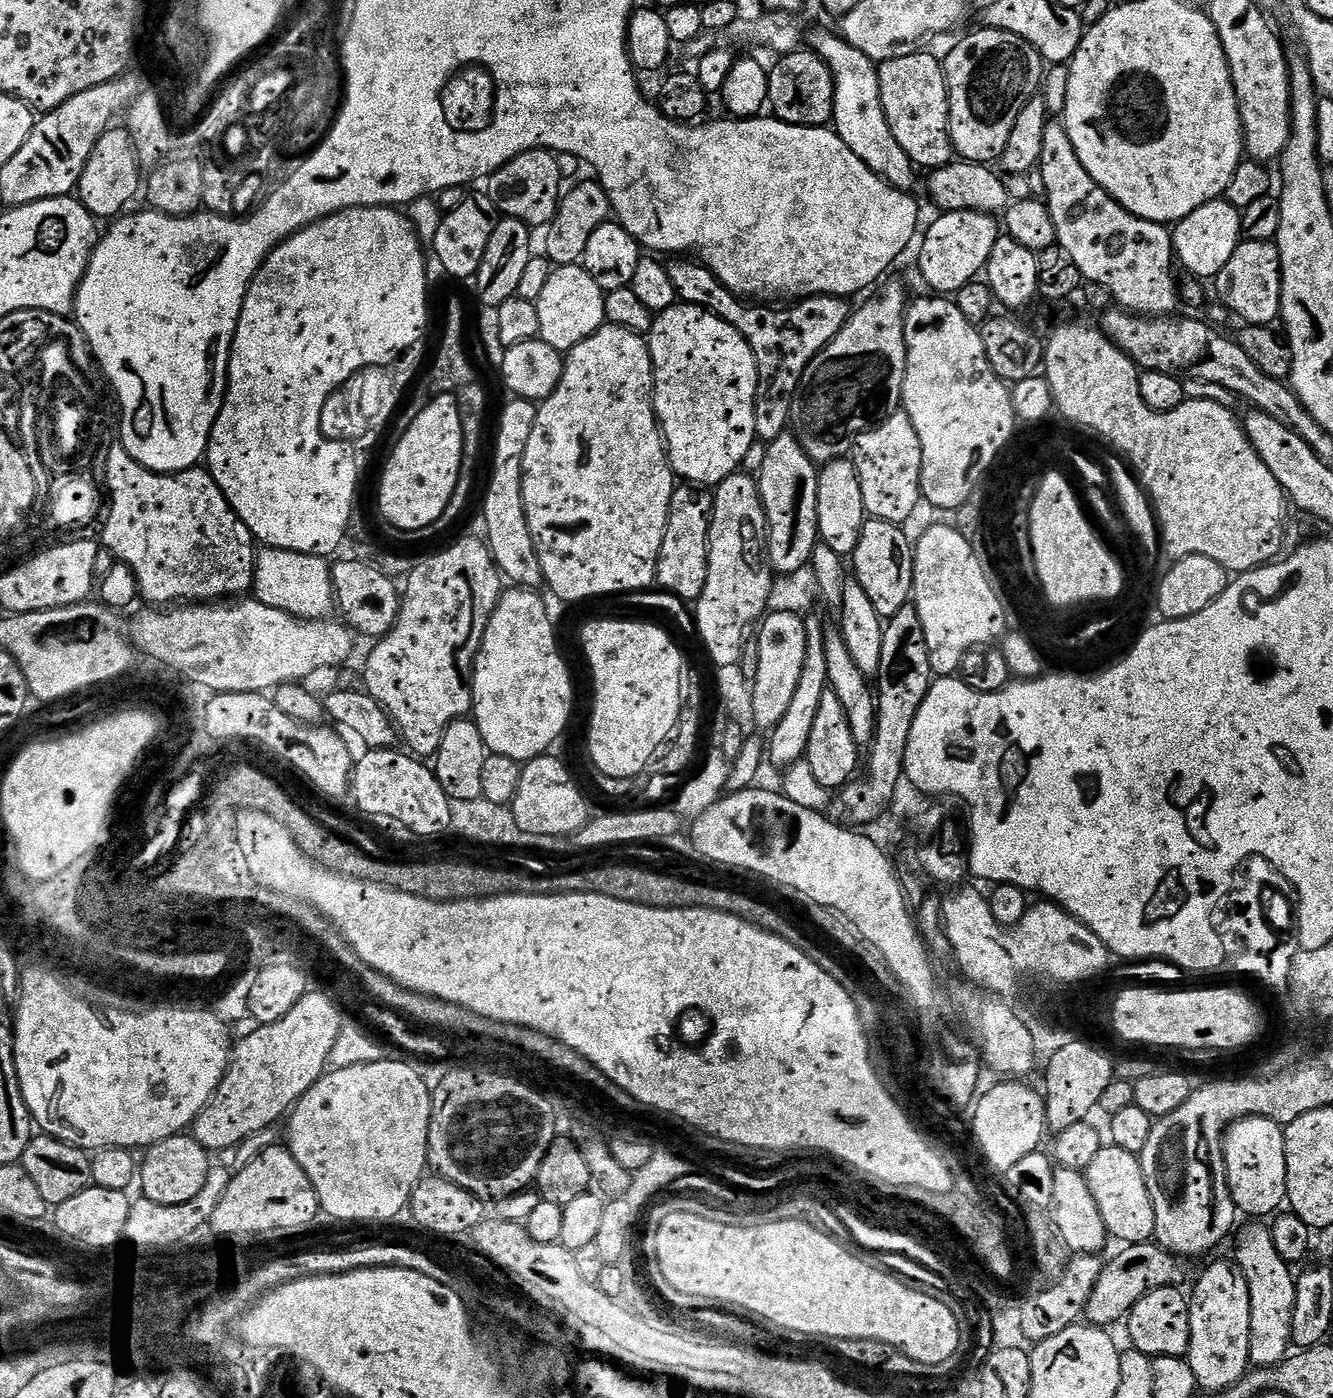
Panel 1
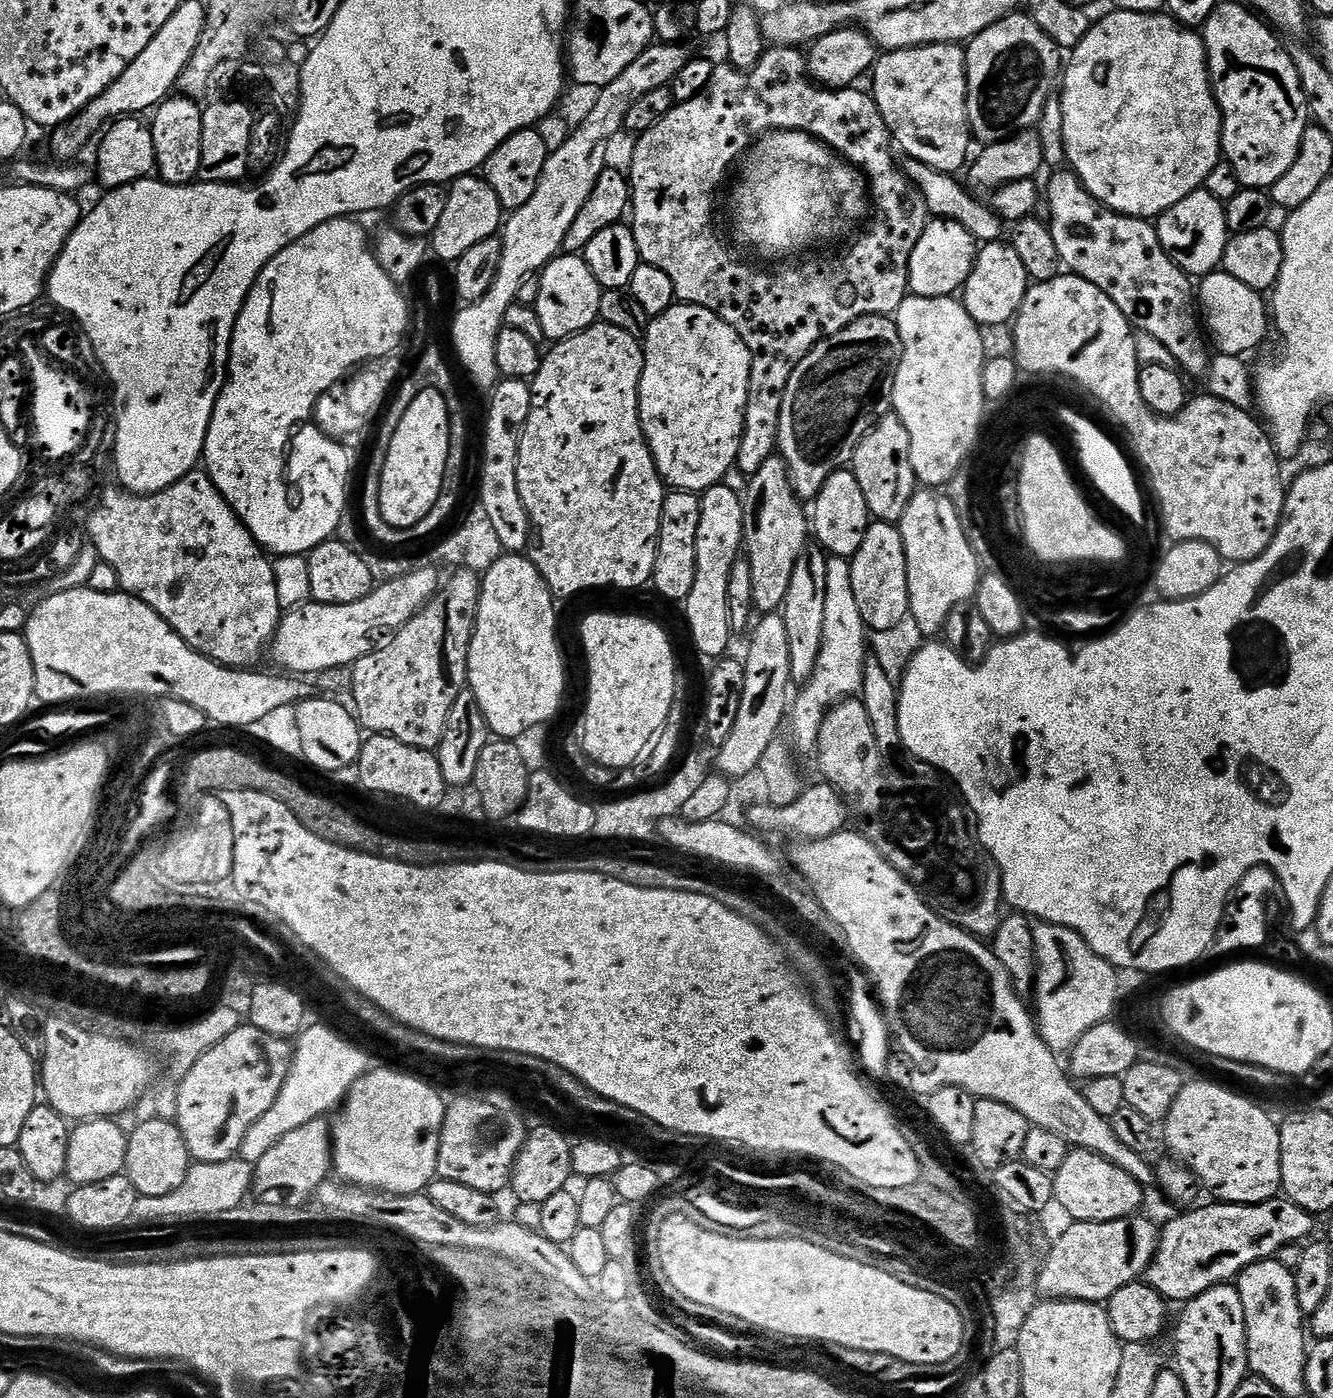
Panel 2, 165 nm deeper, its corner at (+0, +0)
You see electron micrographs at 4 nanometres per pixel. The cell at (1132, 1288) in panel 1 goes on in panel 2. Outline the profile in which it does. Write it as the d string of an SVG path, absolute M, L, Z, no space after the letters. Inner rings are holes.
M1277 1198L1257 1204L1211 1203L1205 1208L1196 1206L1191 1210L1181 1211L1184 1212L1181 1216L1174 1217L1168 1225L1160 1228L1158 1250L1148 1267L1146 1283L1154 1290L1158 1290L1158 1294L1169 1302L1175 1300L1187 1302L1198 1298L1198 1294L1214 1286L1235 1281L1251 1264L1257 1264L1259 1260L1275 1258L1282 1250L1282 1246L1307 1241L1311 1237L1308 1235L1316 1228L1317 1217L1313 1213L1302 1210L1302 1206L1287 1198Z

